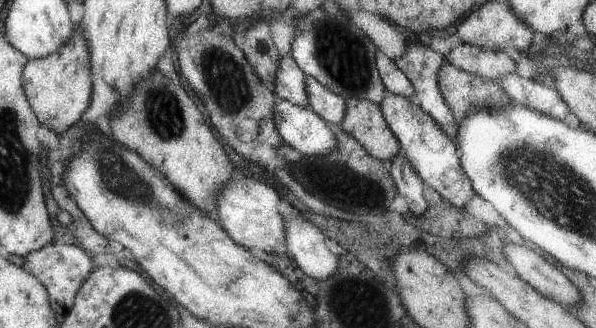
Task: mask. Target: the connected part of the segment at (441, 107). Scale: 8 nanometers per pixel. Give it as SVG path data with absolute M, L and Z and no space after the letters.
M419 42L407 43L405 45L405 53L401 55L398 60L394 61L397 67L403 72L409 83L413 85L413 89L417 98L420 100L419 107L431 116L431 119L439 125L443 130L443 133L454 140L457 135L457 124L451 109L445 103L443 96L438 85L438 71L443 64L443 57L441 53L435 53L433 49L429 49L429 46L423 45Z

